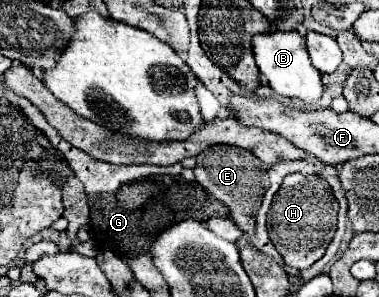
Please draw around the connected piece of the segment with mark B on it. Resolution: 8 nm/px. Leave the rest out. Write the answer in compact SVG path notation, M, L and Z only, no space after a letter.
M299 33L259 35L253 41L253 53L255 53L257 67L261 69L261 75L265 75L269 87L277 95L281 95L285 99L295 99L295 101L303 103L305 107L311 107L321 99L321 95L323 95L321 73L311 65L305 39Z

